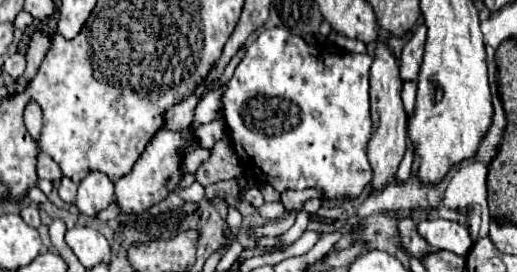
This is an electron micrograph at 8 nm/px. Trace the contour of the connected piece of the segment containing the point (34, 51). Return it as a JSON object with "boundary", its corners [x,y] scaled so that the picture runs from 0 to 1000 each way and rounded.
{"boundary":[[[66,121],[58,136],[58,158],[54,158],[54,188],[50,188],[50,261],[43,268],[43,283],[31,290],[31,305],[39,313],[50,313],[54,298],[62,298],[62,283],[70,276],[89,188],[97,173],[97,136],[89,121]]]}

